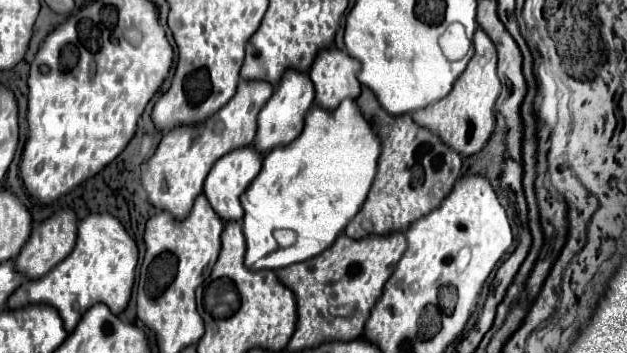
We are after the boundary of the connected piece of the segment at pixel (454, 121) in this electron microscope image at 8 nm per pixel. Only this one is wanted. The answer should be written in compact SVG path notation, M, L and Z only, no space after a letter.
M483 29L475 31L473 47L475 55L471 57L465 73L461 73L461 77L455 81L449 97L443 97L441 101L411 113L419 125L435 131L451 149L461 155L473 155L487 145L495 129L495 101L501 91L501 81L497 77L497 51Z

